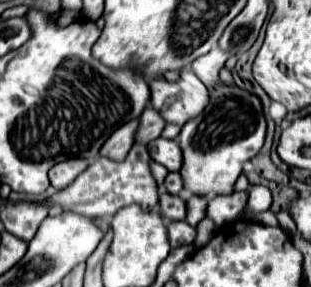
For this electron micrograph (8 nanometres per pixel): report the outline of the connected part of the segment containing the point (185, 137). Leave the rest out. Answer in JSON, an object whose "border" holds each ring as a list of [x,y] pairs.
{"border":[[[220,84],[210,92],[210,102],[198,118],[186,122],[178,134],[182,148],[182,184],[196,196],[220,196],[232,194],[234,182],[242,172],[242,164],[256,156],[264,144],[266,120],[260,100],[238,88]]]}

